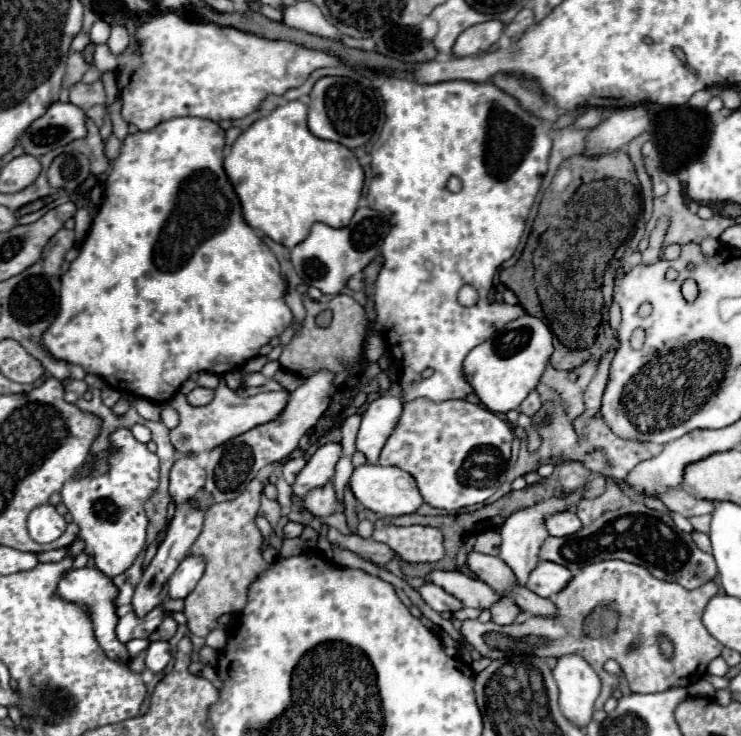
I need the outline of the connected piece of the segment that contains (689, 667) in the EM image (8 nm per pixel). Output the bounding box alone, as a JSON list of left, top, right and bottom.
[460,559,722,709]

